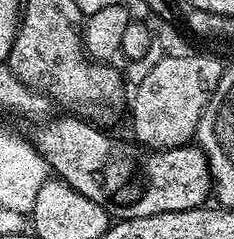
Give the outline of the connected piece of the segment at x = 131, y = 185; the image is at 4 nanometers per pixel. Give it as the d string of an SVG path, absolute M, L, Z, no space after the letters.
M64 114L62 119L57 117L49 117L43 121L37 122L36 127L30 134L30 142L35 147L36 152L48 162L49 168L64 182L71 185L74 189L78 189L78 193L82 193L82 197L90 197L90 201L94 201L98 205L102 205L102 209L107 211L109 216L115 217L117 220L133 219L134 217L154 217L154 213L178 213L182 209L194 209L195 207L205 206L209 202L210 196L213 194L212 174L208 168L208 159L204 155L204 150L199 145L185 145L183 147L171 147L165 151L153 151L151 149L137 149L131 142L123 143L120 139L115 139L112 135L107 135L104 131L99 131L92 123L87 123L87 118L75 117L71 114Z

